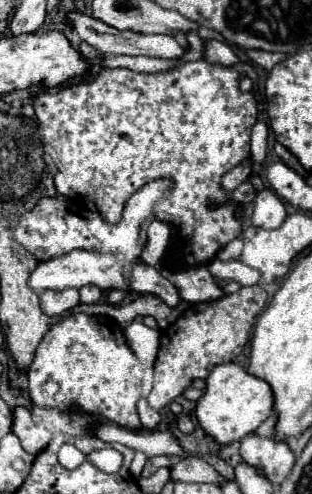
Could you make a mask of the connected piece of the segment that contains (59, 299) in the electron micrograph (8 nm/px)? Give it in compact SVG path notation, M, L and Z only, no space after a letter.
M63 289L57 293L49 291L49 293L41 293L39 301L41 301L41 311L53 317L53 315L61 315L73 309L79 303L79 291L77 289Z

